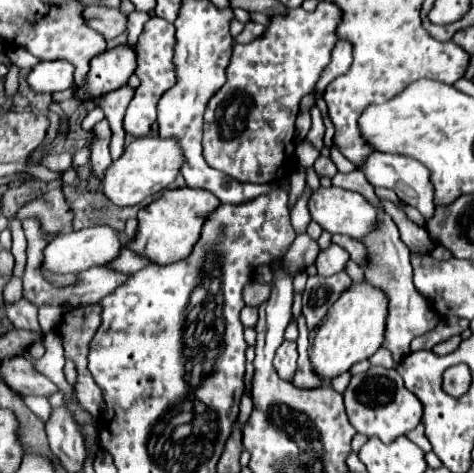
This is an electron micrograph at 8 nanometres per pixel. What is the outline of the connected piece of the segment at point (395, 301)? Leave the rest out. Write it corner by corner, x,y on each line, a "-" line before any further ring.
354,170
354,172
348,172
348,174
338,172
334,176
332,184
340,186
344,190
354,190
354,192
362,194
378,210
378,218
376,218
374,230
360,238
360,242
366,248
366,264
362,268
364,268
364,274
366,274
366,282
370,286
374,286
374,288
380,288
386,294
386,298
388,298
388,318
386,318
386,334
384,334
384,344
382,346
386,350
390,350
394,362
400,364
410,354
410,342
416,336
422,336
422,334
430,332
438,324
440,318
430,308
430,304
420,294
420,290
414,286
414,282
412,282
410,250
400,240
400,234
398,234
398,228
396,228
394,220
382,208
380,198
374,194
374,188
370,186
370,182
366,182
366,178
362,178
362,172
360,170

